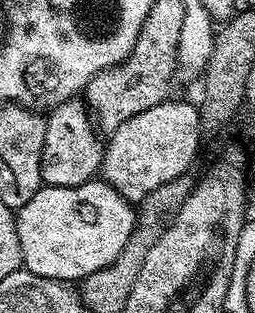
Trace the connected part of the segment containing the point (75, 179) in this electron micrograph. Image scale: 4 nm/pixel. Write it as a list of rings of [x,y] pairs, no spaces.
[[[74,98],[69,100],[65,104],[60,104],[58,108],[52,109],[48,113],[45,122],[45,141],[43,142],[43,154],[41,155],[41,183],[45,186],[79,186],[80,184],[86,184],[88,180],[94,179],[101,171],[101,154],[103,151],[102,141],[97,141],[99,137],[98,129],[95,127],[95,121],[91,115],[90,109],[87,107],[86,101],[81,98]]]

